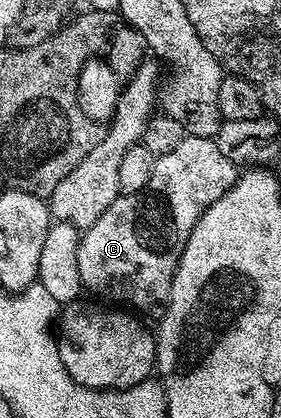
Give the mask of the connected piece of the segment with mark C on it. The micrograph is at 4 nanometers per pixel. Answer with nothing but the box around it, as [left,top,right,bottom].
[78,134,238,311]

